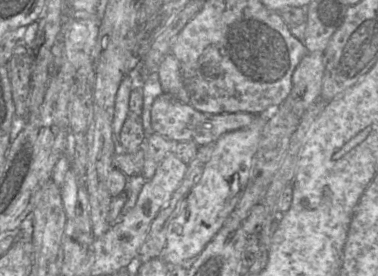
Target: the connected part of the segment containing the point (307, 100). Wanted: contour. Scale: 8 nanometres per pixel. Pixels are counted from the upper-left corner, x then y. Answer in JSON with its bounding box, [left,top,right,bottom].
[282,52,324,116]

